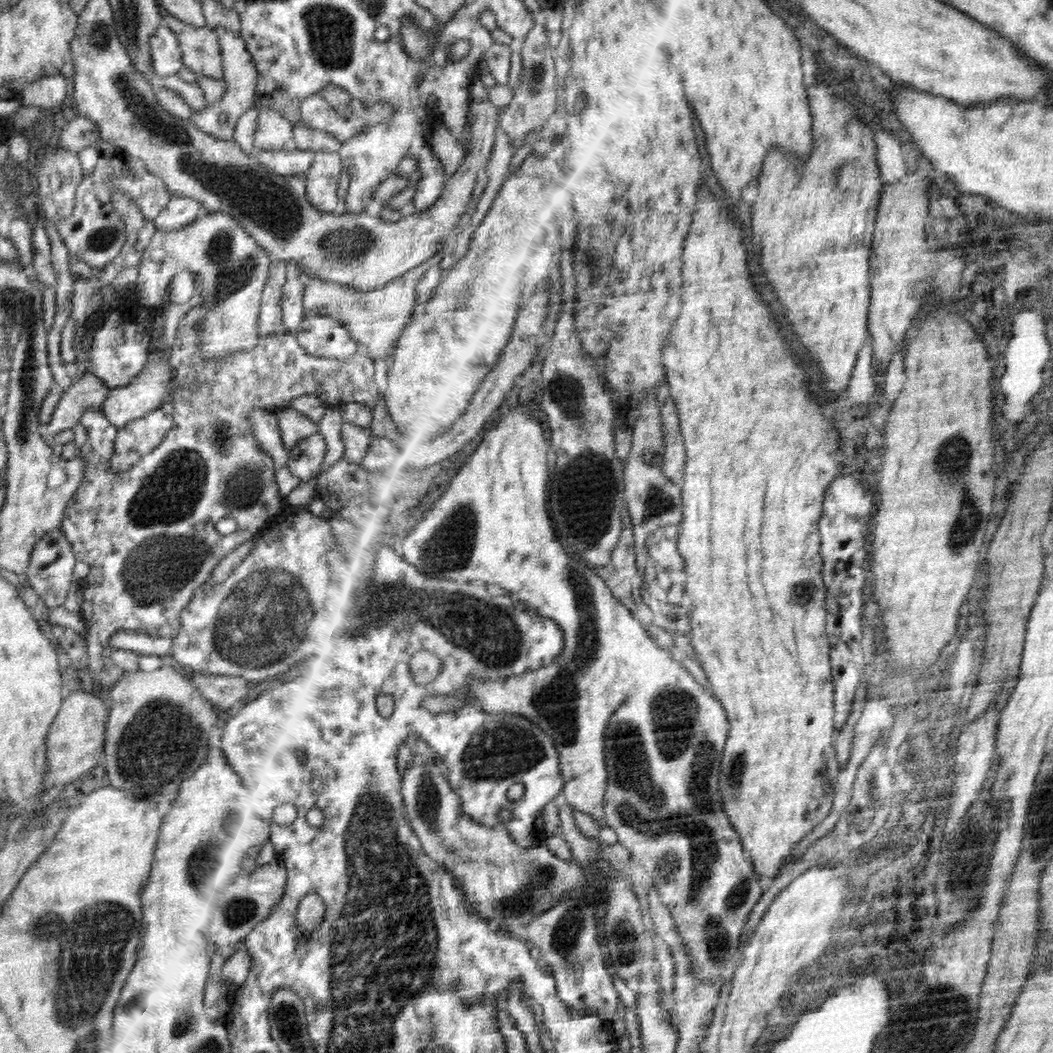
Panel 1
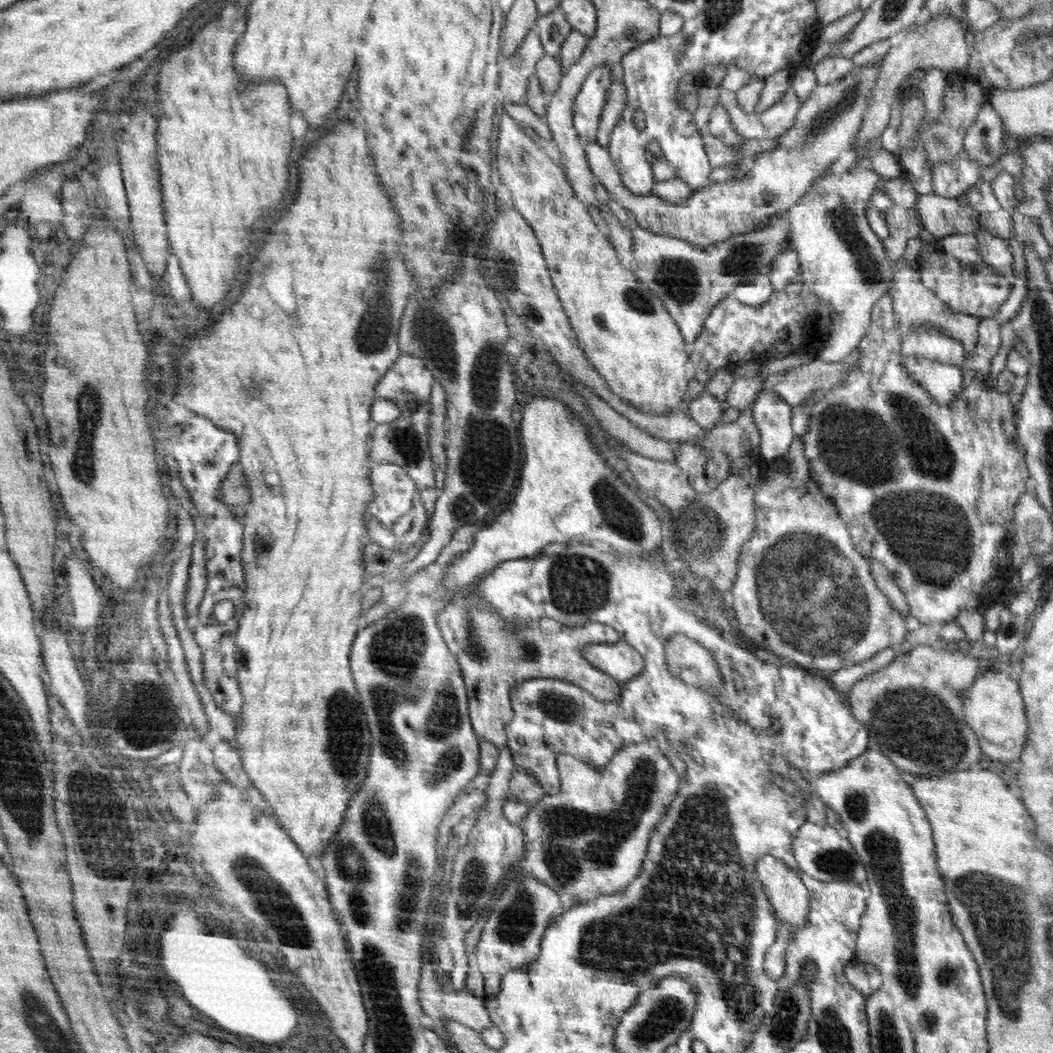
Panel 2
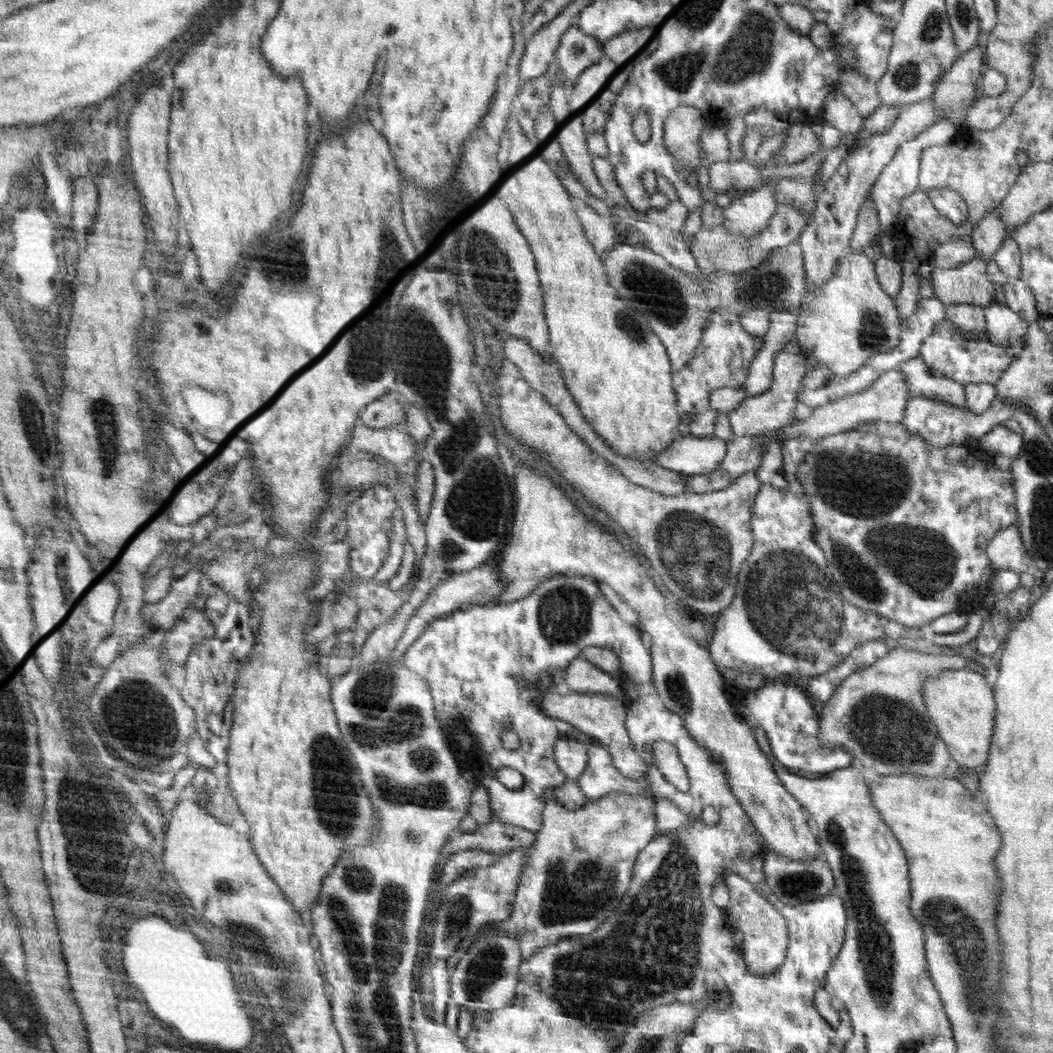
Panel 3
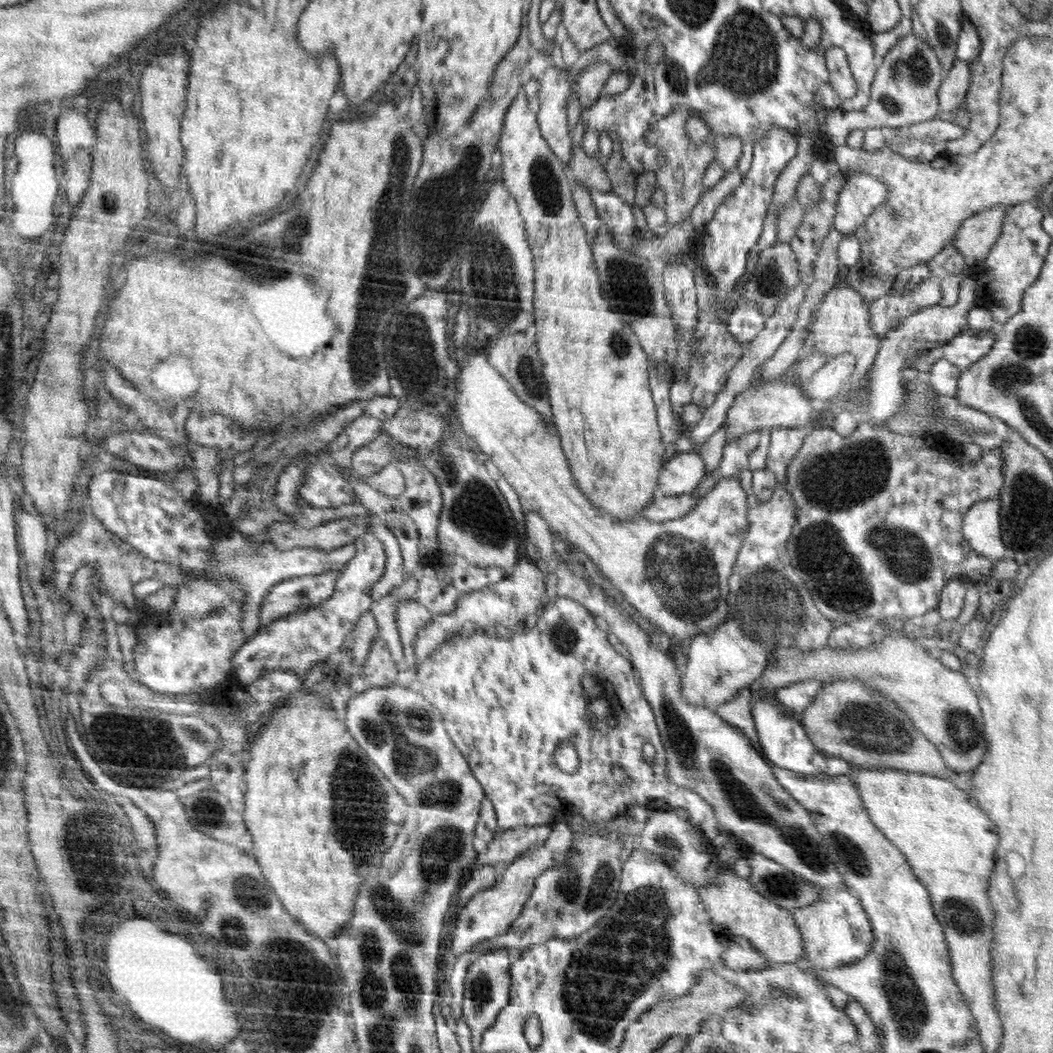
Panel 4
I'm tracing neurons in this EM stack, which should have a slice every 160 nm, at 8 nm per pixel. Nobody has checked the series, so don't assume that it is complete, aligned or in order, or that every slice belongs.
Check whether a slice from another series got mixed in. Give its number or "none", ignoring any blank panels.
none

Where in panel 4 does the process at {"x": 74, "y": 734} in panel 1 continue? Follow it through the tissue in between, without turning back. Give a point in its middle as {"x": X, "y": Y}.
{"x": 940, "y": 704}

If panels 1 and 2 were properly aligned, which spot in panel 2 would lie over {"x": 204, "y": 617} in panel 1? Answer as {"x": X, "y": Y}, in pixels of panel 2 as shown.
{"x": 879, "y": 598}

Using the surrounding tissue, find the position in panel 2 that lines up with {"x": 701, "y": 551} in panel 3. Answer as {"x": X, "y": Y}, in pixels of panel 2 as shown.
{"x": 710, "y": 533}

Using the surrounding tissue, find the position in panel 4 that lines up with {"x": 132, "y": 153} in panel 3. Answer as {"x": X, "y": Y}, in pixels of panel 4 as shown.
{"x": 144, "y": 147}

